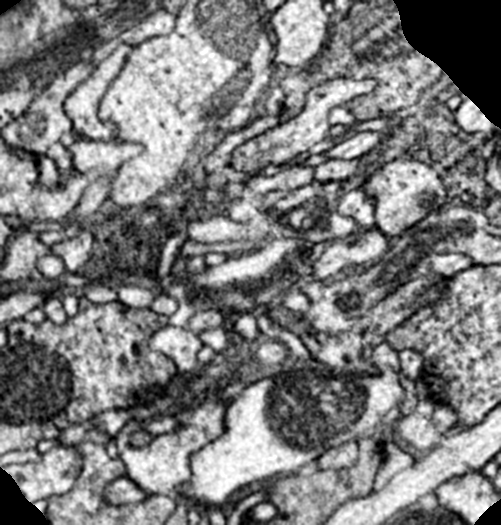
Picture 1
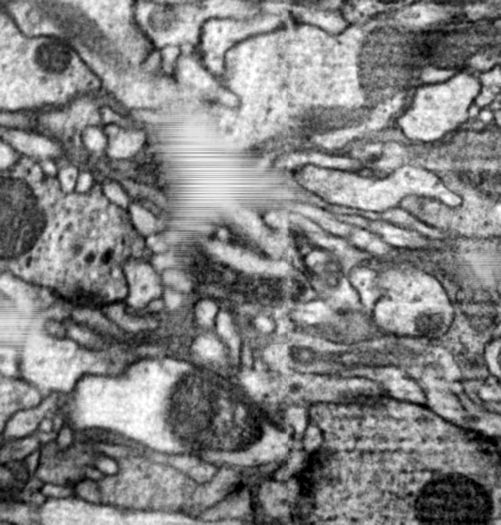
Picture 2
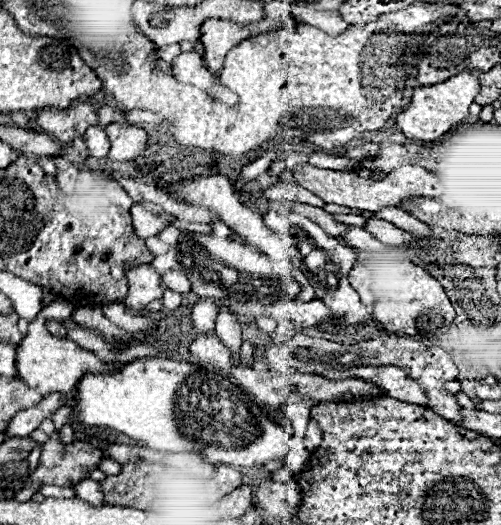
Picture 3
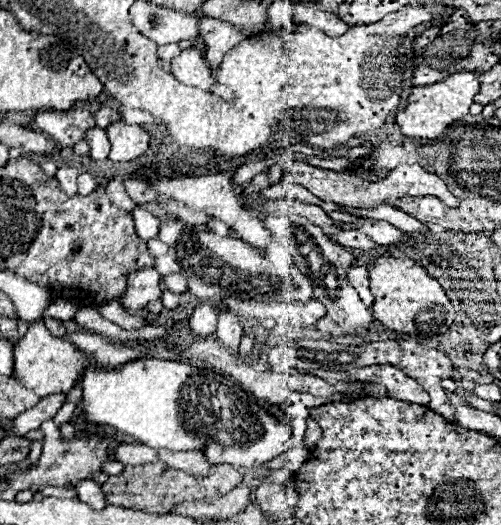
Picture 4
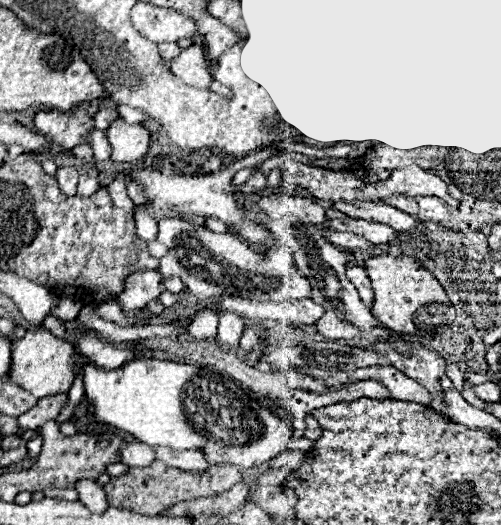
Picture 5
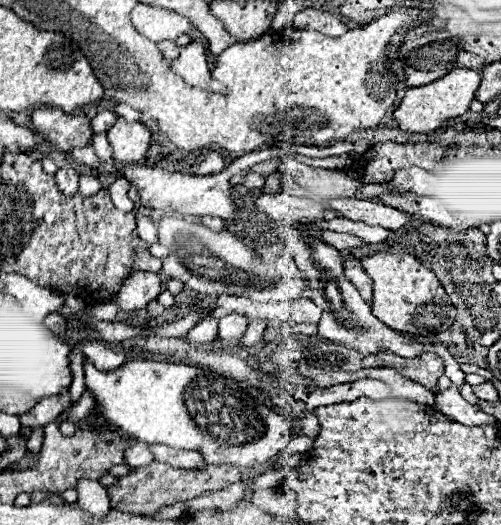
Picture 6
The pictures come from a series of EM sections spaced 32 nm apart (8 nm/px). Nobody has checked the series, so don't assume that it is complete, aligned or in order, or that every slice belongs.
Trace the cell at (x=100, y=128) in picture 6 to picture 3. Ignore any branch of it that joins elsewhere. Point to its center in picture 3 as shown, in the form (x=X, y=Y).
(x=107, y=116)

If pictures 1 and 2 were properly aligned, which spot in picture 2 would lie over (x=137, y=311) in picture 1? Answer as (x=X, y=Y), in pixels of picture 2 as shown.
(x=132, y=229)

